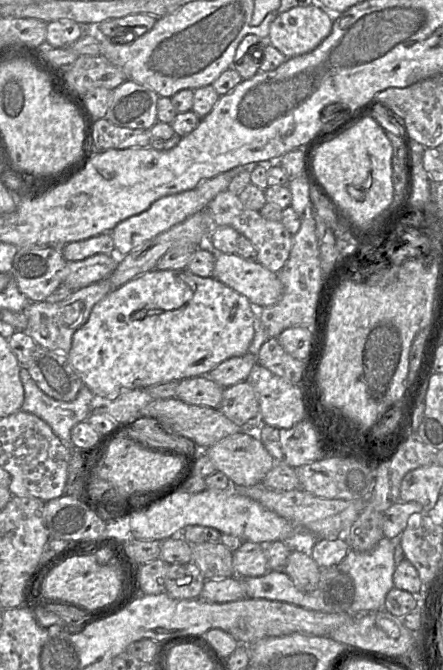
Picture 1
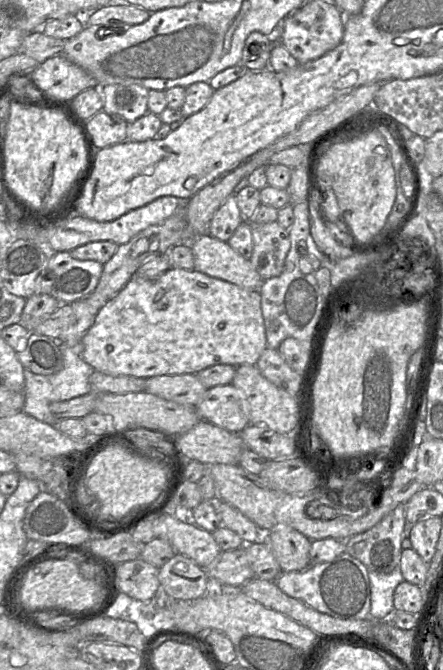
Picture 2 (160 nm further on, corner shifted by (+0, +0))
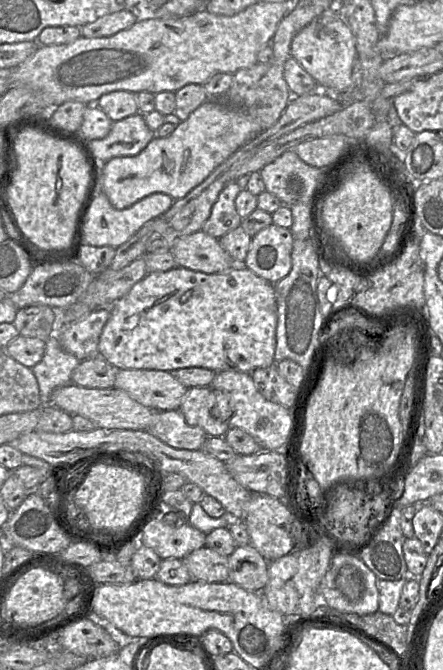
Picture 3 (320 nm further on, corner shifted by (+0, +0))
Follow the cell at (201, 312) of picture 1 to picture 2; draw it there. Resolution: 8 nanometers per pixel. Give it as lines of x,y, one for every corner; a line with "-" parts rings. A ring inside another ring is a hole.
170,268
157,277
131,278
125,286
110,299
98,312
93,325
81,340
82,359
95,371
112,376
134,376
148,379
162,375
197,374
215,365
256,365
264,350
267,348
265,323
261,309
261,294
259,290
248,290
233,283
221,280
196,270

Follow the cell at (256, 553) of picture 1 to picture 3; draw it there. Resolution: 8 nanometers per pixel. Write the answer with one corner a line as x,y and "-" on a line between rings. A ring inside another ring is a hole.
203,546
194,550
183,559
193,580
208,583
229,580
229,559
217,551

